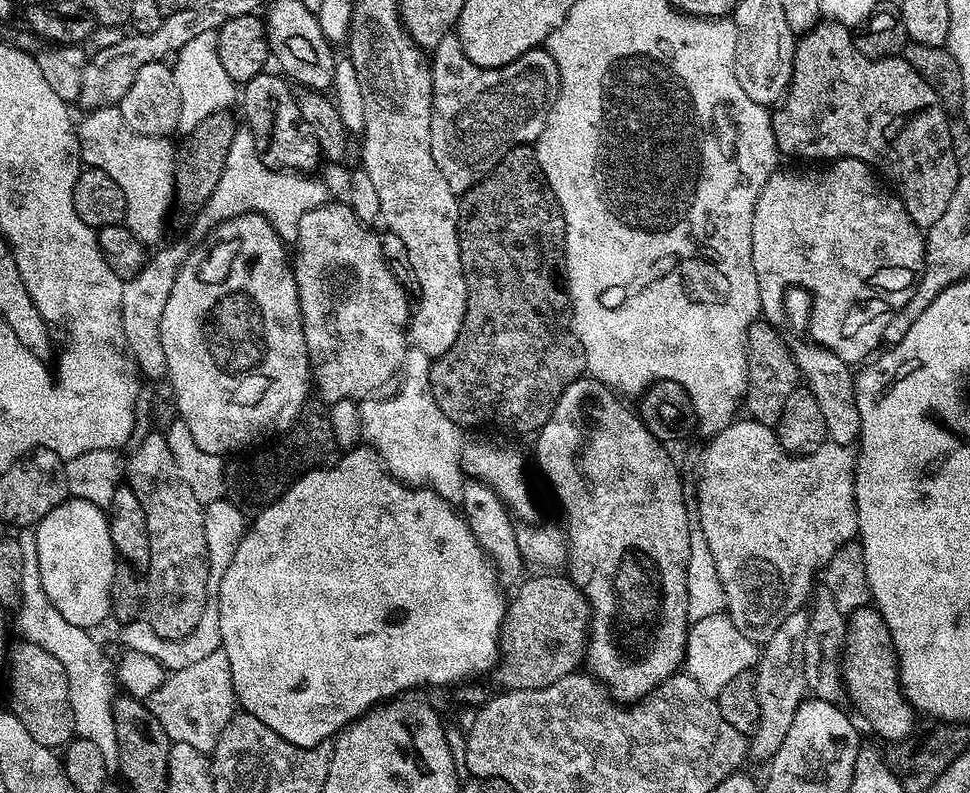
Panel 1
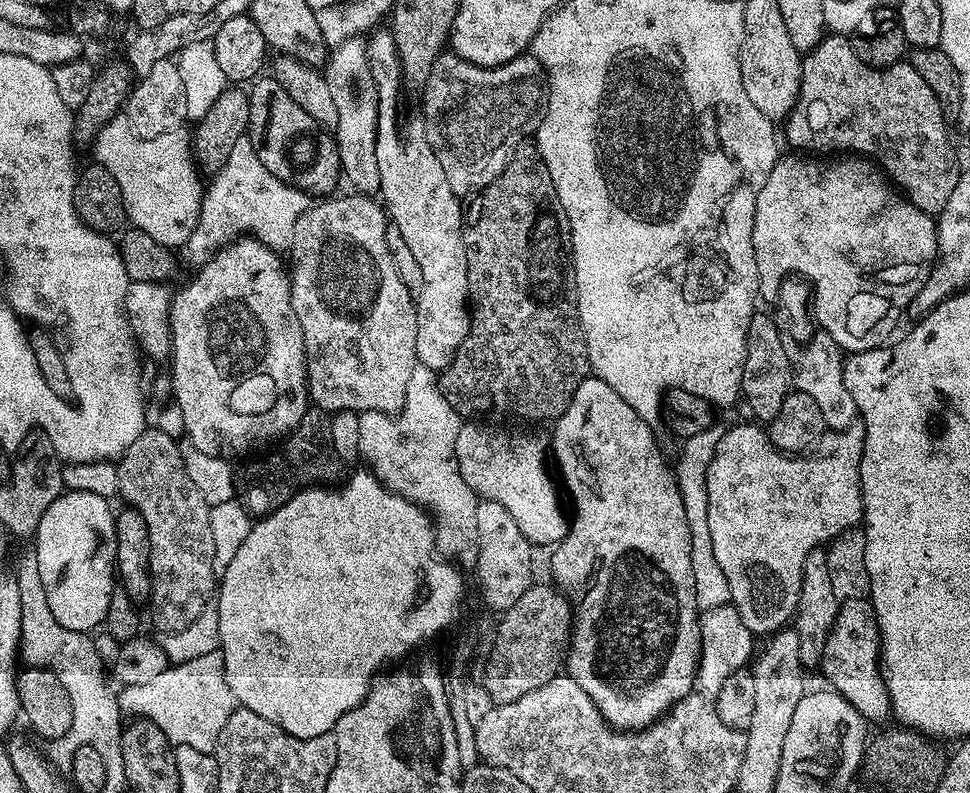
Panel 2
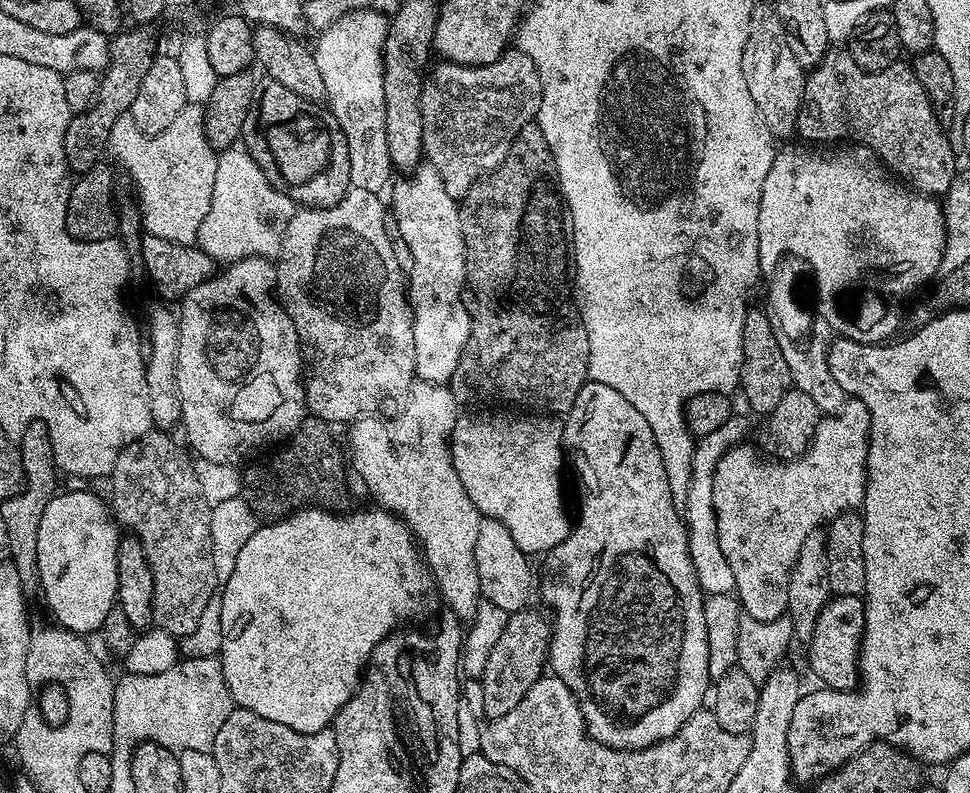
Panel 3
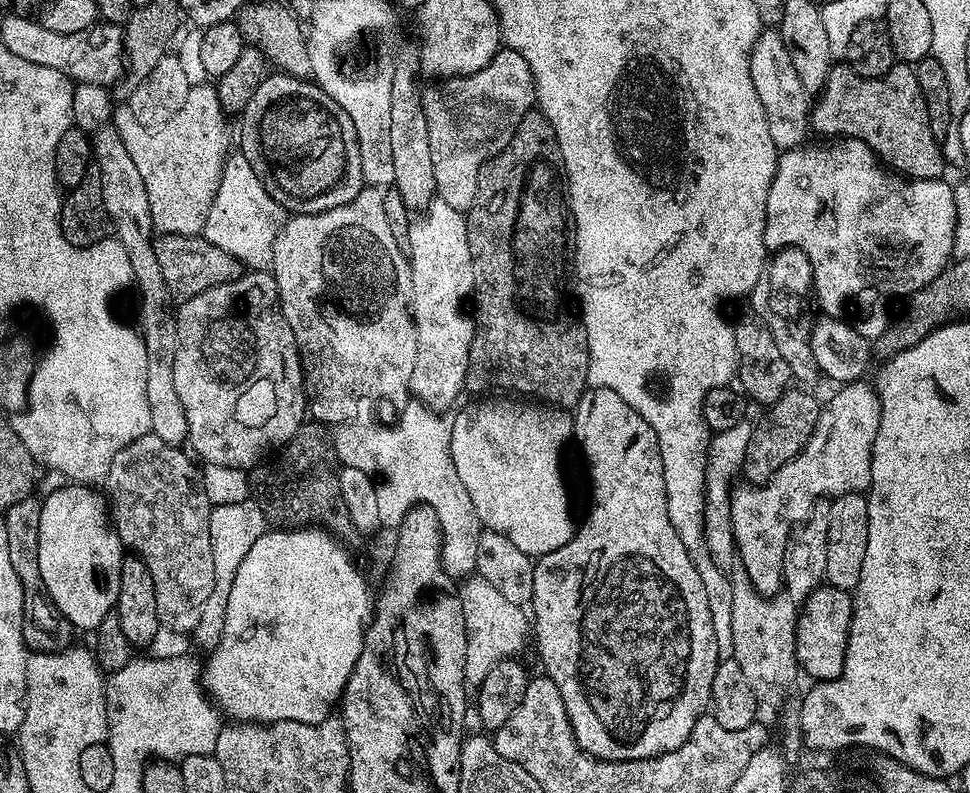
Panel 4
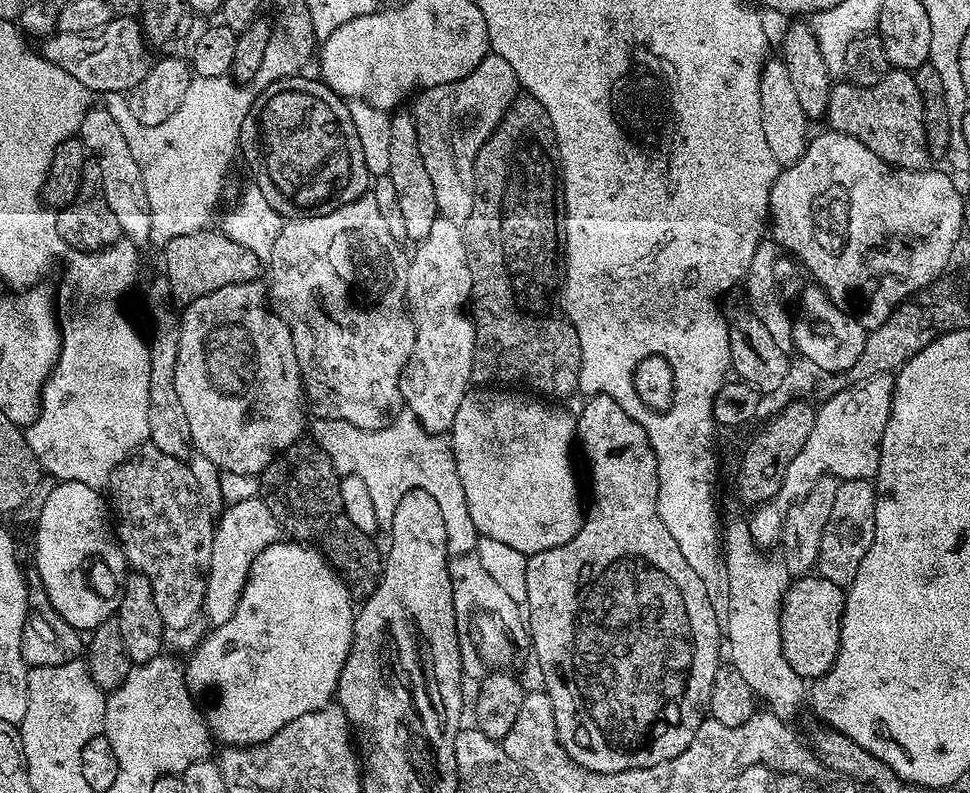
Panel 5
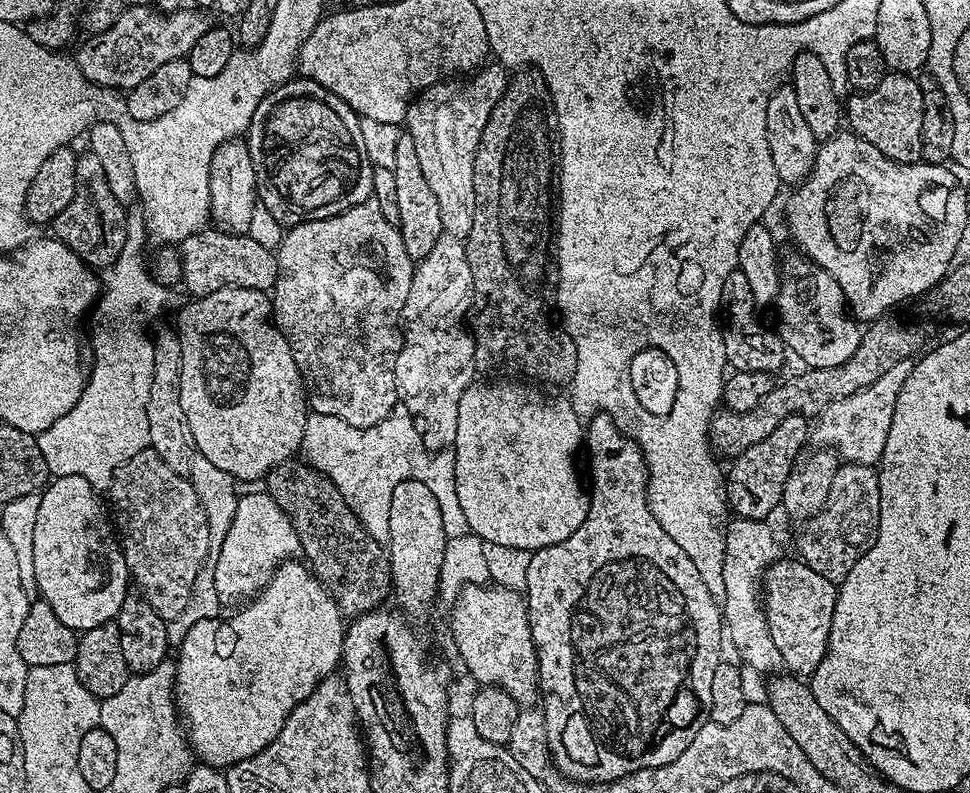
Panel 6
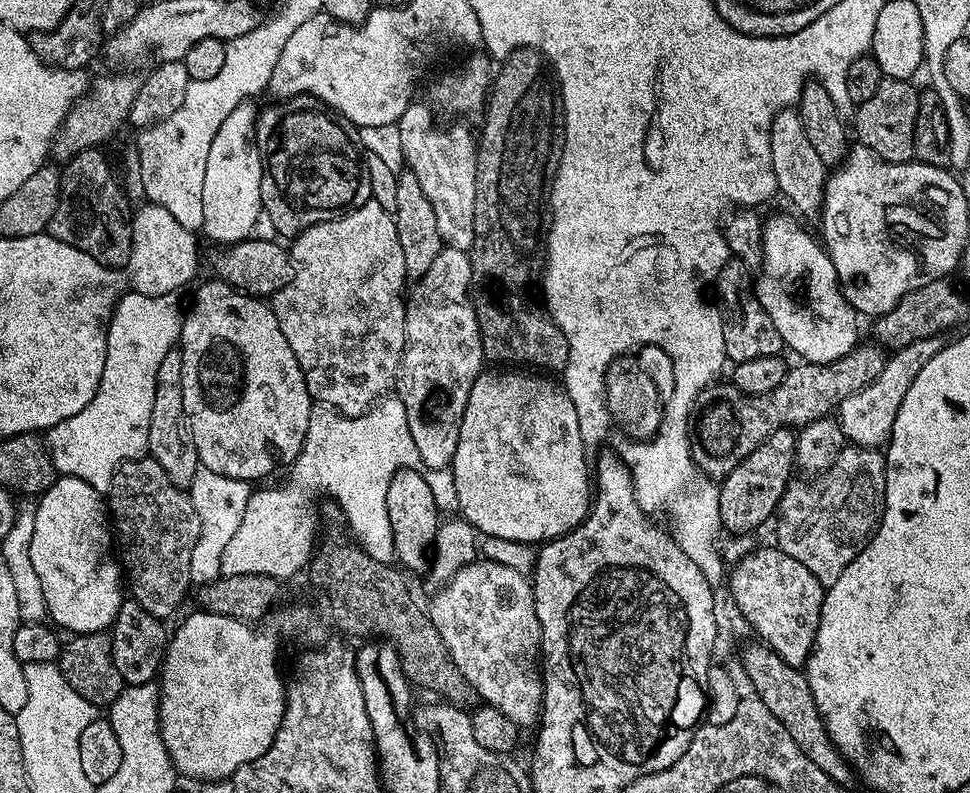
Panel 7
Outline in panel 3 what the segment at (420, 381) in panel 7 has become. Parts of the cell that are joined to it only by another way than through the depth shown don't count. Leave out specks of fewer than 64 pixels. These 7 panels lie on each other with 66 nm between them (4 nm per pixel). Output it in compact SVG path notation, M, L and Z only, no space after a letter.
M427 162L421 163L411 175L404 178L404 181L396 189L394 188L391 189L391 192L393 192L392 204L390 200L390 212L391 215L396 216L398 227L401 231L401 238L406 240L406 245L411 251L411 257L414 258L413 270L410 273L408 299L412 306L412 321L414 322L414 366L416 367L416 374L419 379L431 384L447 385L451 381L454 370L458 370L458 362L462 358L462 350L466 346L466 338L470 338L470 334L472 333L472 313L469 305L466 303L465 296L468 275L466 274L466 254L464 253L462 222L460 221L461 205L458 203L457 197L446 194L446 186L442 186L442 178L438 178L438 170L434 170L434 166Z

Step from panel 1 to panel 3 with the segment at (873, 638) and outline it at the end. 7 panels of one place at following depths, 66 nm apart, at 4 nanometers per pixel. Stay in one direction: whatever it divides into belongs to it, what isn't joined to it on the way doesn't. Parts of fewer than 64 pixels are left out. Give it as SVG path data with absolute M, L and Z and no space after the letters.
M836 596L829 599L828 605L818 614L812 639L807 641L808 668L820 679L819 683L826 688L837 688L846 692L857 687L860 679L860 643L864 637L864 601L859 596Z

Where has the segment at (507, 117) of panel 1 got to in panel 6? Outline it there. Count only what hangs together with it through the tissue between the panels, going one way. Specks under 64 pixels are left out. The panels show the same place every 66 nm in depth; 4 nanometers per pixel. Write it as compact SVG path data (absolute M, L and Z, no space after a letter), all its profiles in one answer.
M499 62L483 65L465 84L441 82L419 93L404 116L406 134L414 142L418 163L442 210L442 226L450 236L467 238L474 218L474 154L494 106L508 88L510 72Z

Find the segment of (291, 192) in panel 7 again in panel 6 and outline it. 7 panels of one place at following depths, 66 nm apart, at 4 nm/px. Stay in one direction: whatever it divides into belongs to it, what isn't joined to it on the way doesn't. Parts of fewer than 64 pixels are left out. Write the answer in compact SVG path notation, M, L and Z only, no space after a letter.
M307 78L290 79L285 84L280 84L276 89L268 92L266 98L262 98L262 102L258 102L258 110L254 110L254 114L248 123L246 143L256 171L256 190L259 203L266 210L270 210L270 214L274 214L274 218L281 226L305 224L311 220L325 220L331 216L342 214L346 210L350 210L370 199L372 195L372 169L374 166L368 160L368 155L365 154L362 146L362 138L359 134L360 121L361 117L356 115L356 111L349 104L342 102L342 98L338 98L332 92L326 92L318 82Z

